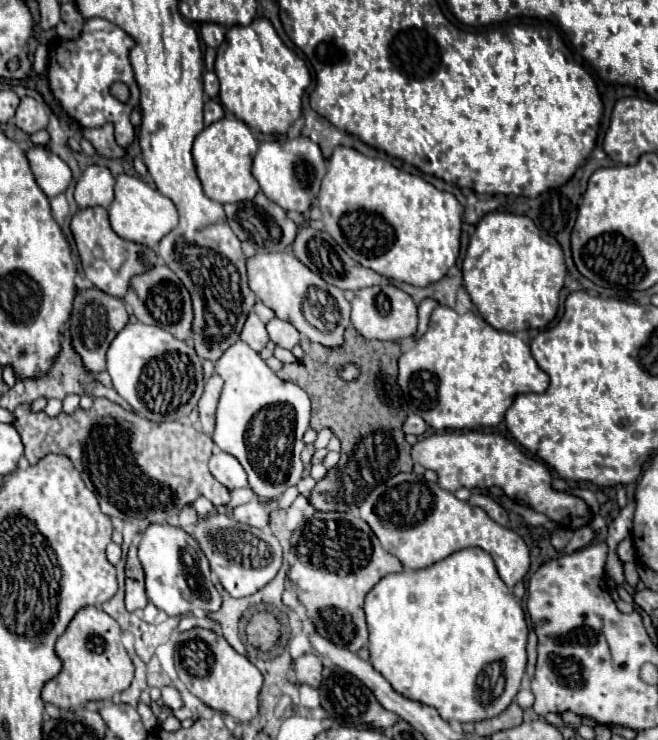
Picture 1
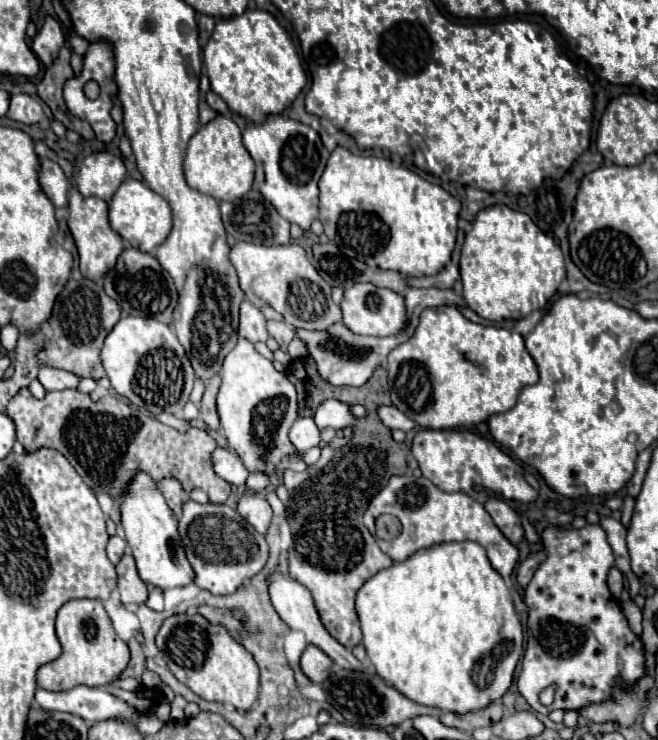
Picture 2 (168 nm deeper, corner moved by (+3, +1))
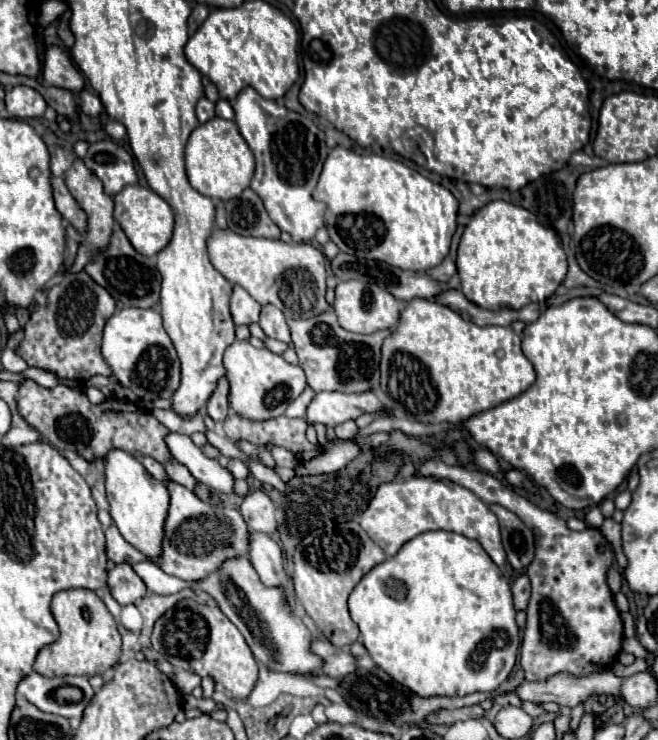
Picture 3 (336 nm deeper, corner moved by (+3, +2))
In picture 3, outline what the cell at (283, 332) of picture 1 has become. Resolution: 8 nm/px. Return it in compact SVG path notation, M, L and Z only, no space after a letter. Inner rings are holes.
M271 304L263 306L261 316L259 316L259 326L263 328L263 332L269 338L275 338L275 340L281 340L281 342L287 342L287 344L291 342L287 320L285 320L285 316L279 308L275 308Z

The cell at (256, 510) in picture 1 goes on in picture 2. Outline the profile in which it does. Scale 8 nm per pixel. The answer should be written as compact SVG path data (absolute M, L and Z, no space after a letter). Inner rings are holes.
M245 493L239 499L237 513L245 521L249 521L259 533L263 533L263 535L267 533L267 527L269 527L269 521L271 521L271 505L267 503L267 499L263 495Z

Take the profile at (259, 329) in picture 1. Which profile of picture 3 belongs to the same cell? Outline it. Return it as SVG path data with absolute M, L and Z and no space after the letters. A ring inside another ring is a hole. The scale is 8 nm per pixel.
M233 286L233 294L231 294L229 308L231 308L233 322L235 322L237 326L239 326L239 324L247 324L247 326L249 326L249 324L257 322L261 304L255 302L241 286Z

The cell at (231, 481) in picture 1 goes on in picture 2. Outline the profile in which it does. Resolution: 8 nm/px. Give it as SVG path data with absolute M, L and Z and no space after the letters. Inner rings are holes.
M217 447L213 451L211 465L213 465L215 475L219 475L221 479L225 479L231 485L245 485L245 481L249 477L249 471L243 467L241 459L233 451L223 449L223 447Z

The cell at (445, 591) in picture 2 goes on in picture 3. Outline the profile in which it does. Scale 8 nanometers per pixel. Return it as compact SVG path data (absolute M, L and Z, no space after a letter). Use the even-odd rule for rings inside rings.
M435 530L423 532L401 546L401 550L367 572L349 594L349 612L359 626L363 644L375 664L395 682L409 686L415 694L465 696L499 688L511 674L521 644L515 624L511 584L477 540L461 534Z

